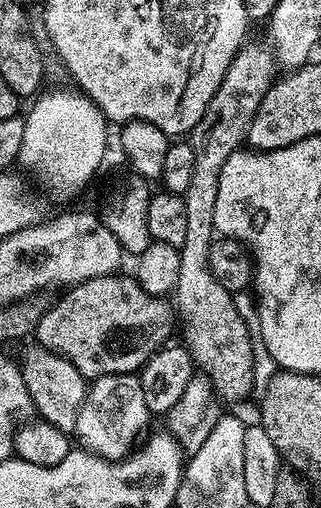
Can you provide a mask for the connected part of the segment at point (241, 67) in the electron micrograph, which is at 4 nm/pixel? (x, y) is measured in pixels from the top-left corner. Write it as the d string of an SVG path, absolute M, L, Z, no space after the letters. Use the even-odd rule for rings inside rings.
M245 44L230 63L214 99L206 107L200 122L193 127L190 144L194 147L194 175L190 187L182 194L186 203L186 242L179 246L180 266L178 283L174 290L174 309L179 324L184 324L183 344L192 356L192 364L212 385L221 402L240 401L254 388L253 334L238 315L234 297L208 269L208 246L214 237L216 214L220 204L220 176L226 159L234 155L248 140L254 115L274 84L272 77L274 57L271 52Z

